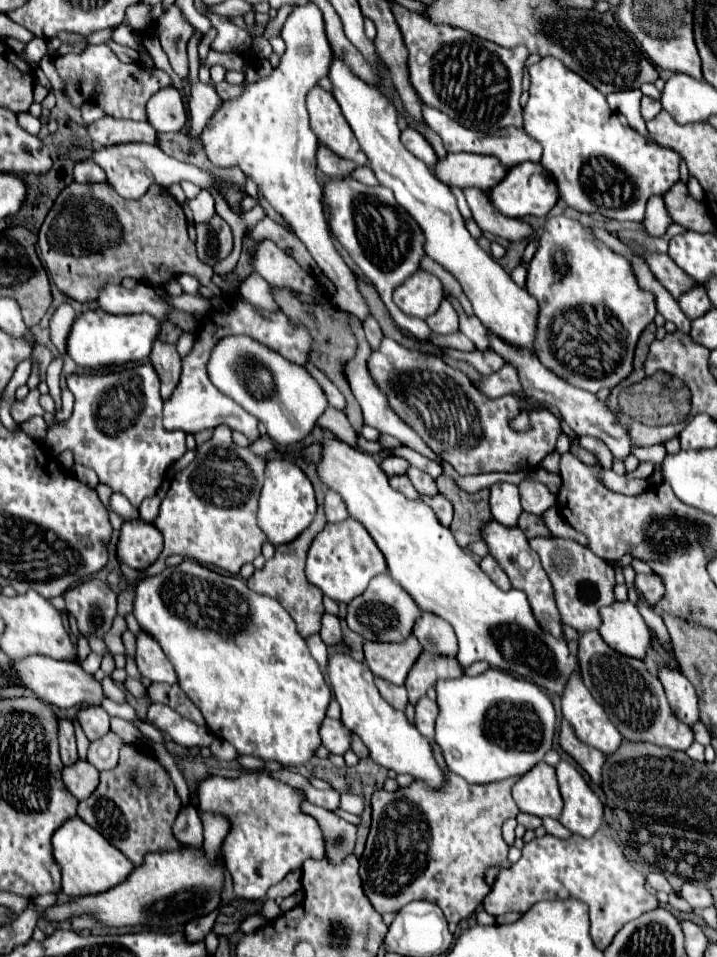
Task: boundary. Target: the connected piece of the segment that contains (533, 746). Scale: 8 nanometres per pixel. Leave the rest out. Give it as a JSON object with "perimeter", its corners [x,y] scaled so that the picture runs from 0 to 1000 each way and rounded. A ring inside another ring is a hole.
{"perimeter":[[[681,698],[669,706],[642,706],[608,715],[614,746],[608,752],[608,775],[614,777],[625,803],[656,819],[683,819],[720,809],[734,809],[770,782],[775,767],[775,742],[764,725],[745,713],[711,706],[703,700]]]}

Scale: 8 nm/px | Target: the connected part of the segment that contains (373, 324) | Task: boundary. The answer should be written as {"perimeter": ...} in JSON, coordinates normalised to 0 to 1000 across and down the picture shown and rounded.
{"perimeter":[[[513,330],[510,336],[505,336],[505,341],[508,341],[508,347],[510,347],[516,364],[527,362],[527,357],[533,355],[533,345],[530,345],[530,339],[522,334],[522,330]]]}

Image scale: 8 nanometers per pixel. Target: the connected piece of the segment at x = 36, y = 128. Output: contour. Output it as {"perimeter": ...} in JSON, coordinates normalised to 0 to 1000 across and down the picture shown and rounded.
{"perimeter":[[[31,117],[31,119],[25,119],[25,130],[36,136],[36,138],[42,138],[42,140],[53,140],[56,138],[56,125],[53,123],[47,123],[45,119],[39,119],[39,117]]]}

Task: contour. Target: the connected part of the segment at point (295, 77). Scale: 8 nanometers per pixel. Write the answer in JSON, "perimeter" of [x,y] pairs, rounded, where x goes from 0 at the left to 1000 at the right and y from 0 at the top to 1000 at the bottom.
{"perimeter":[[[441,4],[410,6],[391,38],[399,44],[399,56],[393,59],[388,71],[374,82],[346,88],[335,102],[315,104],[310,109],[282,138],[285,155],[296,171],[310,176],[335,173],[340,182],[349,182],[360,194],[365,194],[368,207],[410,238],[413,247],[430,259],[441,276],[466,295],[469,307],[463,318],[508,334],[513,330],[513,320],[494,299],[491,282],[469,263],[457,247],[446,215],[449,194],[441,188],[438,161],[444,144],[432,134],[427,115],[427,98],[457,77],[463,65],[463,52],[452,33],[446,8]]]}

